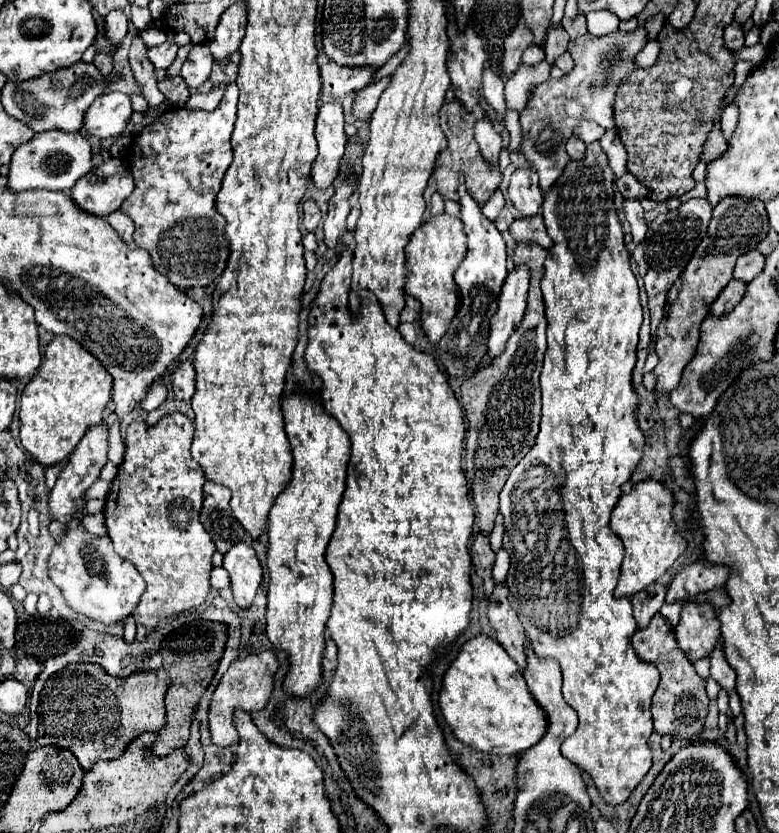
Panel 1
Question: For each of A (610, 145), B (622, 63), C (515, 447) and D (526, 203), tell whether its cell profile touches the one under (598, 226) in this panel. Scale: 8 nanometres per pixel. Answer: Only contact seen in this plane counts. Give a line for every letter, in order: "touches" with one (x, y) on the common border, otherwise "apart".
A: touches (608, 163)
B: touches (558, 178)
C: touches (539, 380)
D: touches (542, 202)

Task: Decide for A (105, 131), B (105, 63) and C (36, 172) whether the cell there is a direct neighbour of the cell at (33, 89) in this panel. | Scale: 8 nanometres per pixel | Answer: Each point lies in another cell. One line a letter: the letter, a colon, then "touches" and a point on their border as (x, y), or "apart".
A: touches (89, 106)
B: touches (98, 70)
C: touches (59, 130)

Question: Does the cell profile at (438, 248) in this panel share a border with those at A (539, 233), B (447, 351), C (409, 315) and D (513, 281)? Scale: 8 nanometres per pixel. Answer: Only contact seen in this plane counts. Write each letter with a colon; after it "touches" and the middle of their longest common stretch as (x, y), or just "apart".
A: apart
B: touches (454, 280)
C: touches (419, 303)
D: apart

